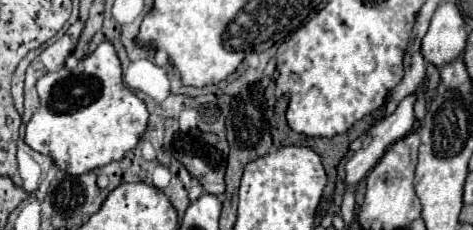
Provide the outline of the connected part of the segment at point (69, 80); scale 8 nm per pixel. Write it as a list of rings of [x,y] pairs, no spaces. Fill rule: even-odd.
[[[109,40],[79,60],[73,70],[61,68],[39,78],[37,92],[41,106],[27,122],[25,144],[51,156],[55,166],[71,176],[121,160],[137,146],[147,128],[147,106],[123,84],[121,60]]]

